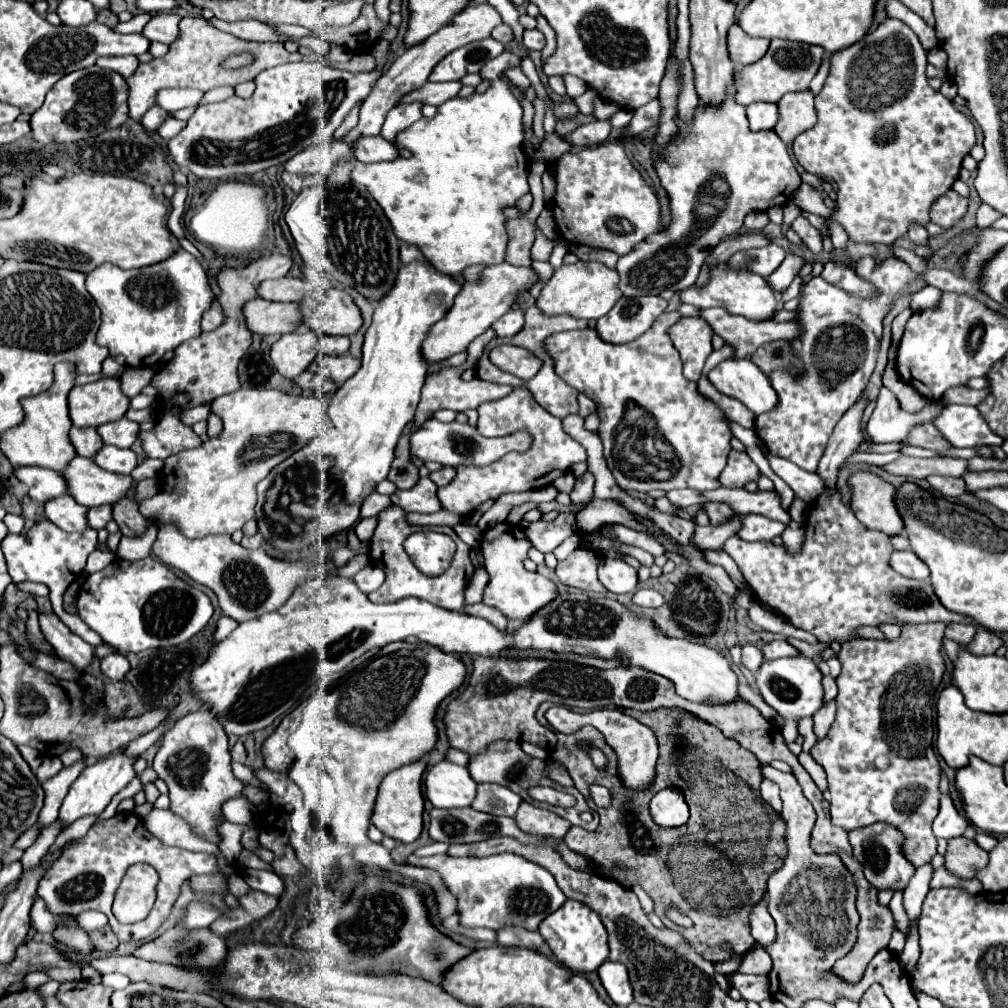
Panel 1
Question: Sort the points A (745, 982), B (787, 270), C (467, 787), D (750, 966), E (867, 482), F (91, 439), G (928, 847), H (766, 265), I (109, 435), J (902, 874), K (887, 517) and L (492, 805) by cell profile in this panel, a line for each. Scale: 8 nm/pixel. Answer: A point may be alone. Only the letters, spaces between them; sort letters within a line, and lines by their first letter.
A
B
C
D
E K
F
G
H
I
J
L

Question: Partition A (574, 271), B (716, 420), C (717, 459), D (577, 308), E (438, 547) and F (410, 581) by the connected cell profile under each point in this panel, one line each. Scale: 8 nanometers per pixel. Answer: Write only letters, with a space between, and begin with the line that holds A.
A D
B C
E
F

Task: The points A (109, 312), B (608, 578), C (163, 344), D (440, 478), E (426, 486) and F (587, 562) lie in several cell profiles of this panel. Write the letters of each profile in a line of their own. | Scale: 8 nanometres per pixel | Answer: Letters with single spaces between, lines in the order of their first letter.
A C
B
D
E
F

